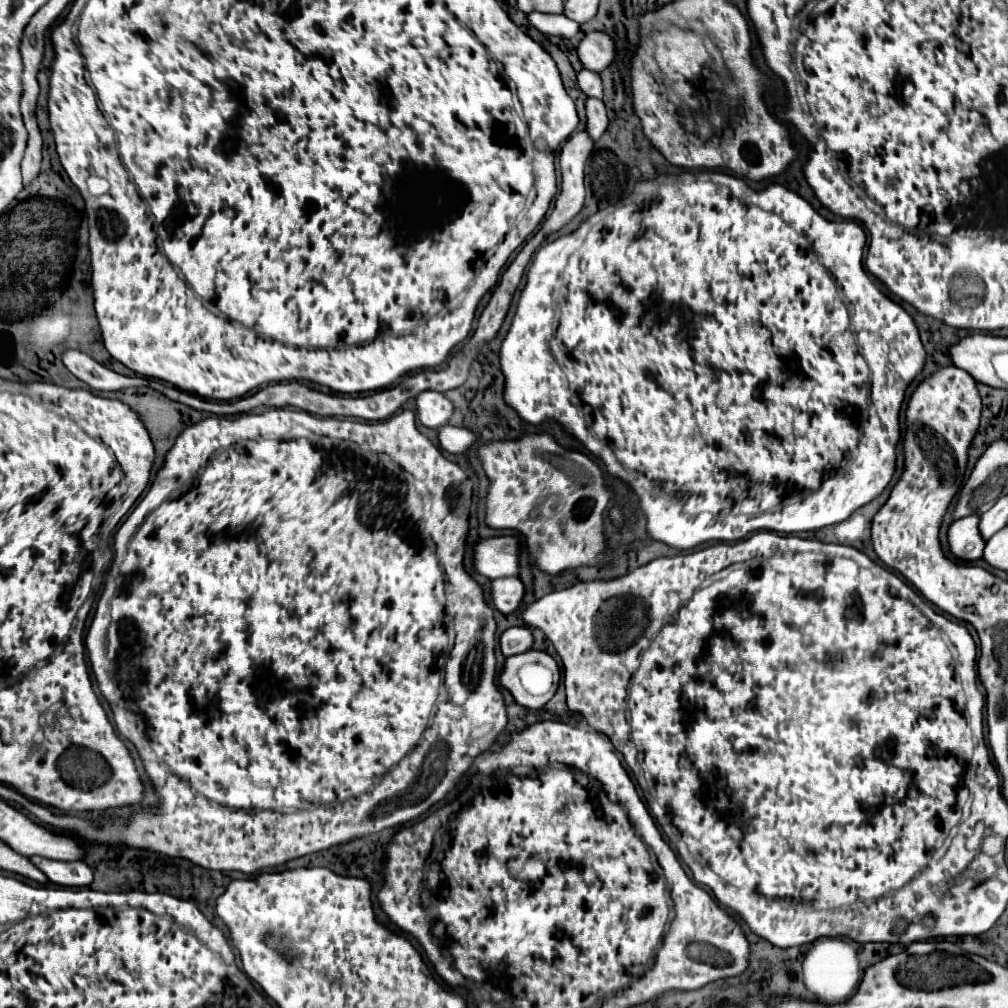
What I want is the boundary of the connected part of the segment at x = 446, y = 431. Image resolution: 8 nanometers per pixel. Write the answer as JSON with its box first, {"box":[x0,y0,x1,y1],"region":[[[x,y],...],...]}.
{"box":[437,424,479,454],"region":[[[447,424],[437,428],[437,438],[439,438],[439,446],[451,454],[463,454],[479,442],[477,436],[467,428],[455,428]]]}

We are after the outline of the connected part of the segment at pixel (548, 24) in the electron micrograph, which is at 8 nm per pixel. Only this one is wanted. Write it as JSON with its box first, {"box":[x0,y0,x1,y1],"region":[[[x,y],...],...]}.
{"box":[527,12,579,38],"region":[[[531,12],[527,16],[529,24],[535,26],[539,32],[549,34],[549,36],[561,36],[561,38],[573,38],[579,34],[579,24],[573,24],[563,14],[541,14],[541,12]]]}

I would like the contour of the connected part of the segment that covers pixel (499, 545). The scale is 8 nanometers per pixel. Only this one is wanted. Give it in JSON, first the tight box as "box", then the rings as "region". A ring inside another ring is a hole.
{"box":[473,536,519,578],"region":[[[497,536],[473,544],[473,570],[485,578],[519,574],[519,540],[517,536]]]}

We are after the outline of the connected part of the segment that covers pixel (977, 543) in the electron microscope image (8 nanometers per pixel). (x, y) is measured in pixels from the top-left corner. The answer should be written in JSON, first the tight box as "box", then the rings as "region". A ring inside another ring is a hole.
{"box":[947,516,985,562],"region":[[[965,516],[965,520],[957,520],[949,526],[947,544],[949,552],[965,562],[973,562],[981,558],[985,542],[977,536],[977,520],[979,516]]]}

